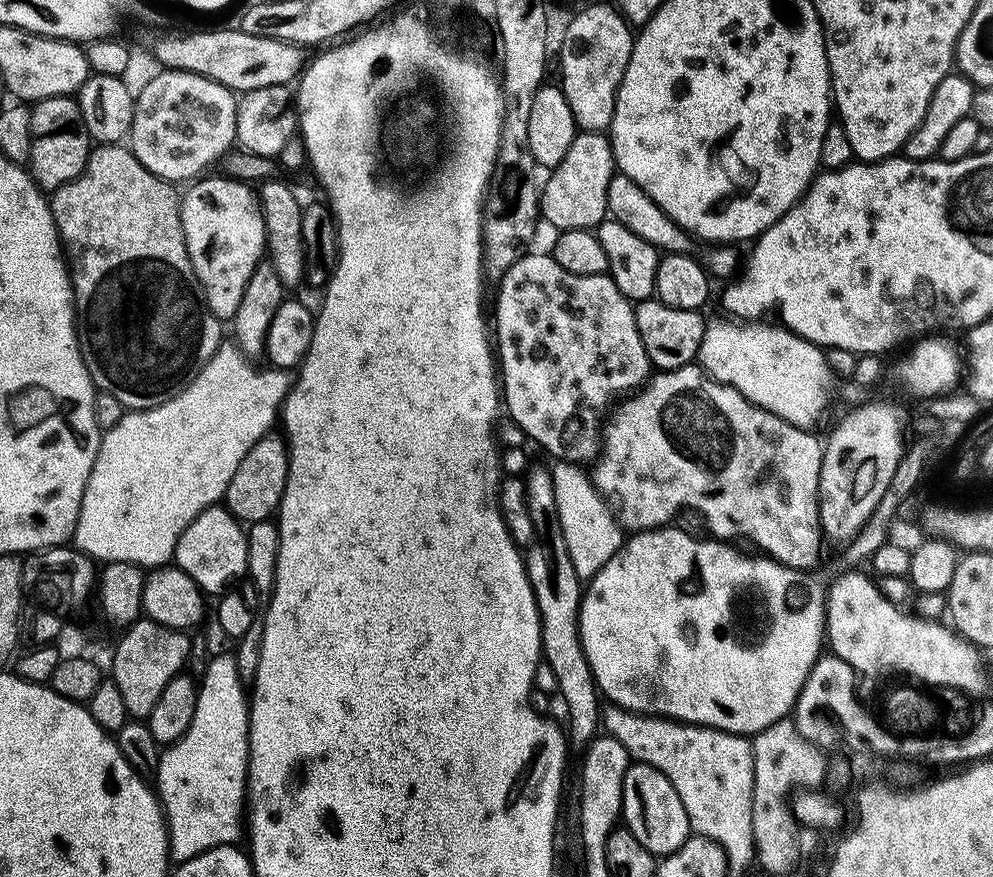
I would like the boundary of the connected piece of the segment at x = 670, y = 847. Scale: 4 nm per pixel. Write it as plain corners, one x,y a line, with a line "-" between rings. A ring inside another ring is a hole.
633,763
627,772
623,790
622,817
625,827
628,827
634,838
650,850
650,854
657,858
672,856
692,835
689,814
682,803
681,795
677,788
670,782
667,773
652,767
649,764

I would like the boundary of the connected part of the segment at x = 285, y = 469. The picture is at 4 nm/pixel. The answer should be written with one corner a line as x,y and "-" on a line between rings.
283,435
264,436
256,440
254,450
246,454
234,482
230,482
226,497
226,507
244,526
260,524
272,520
279,513
280,504
286,494
286,482
290,474
288,446

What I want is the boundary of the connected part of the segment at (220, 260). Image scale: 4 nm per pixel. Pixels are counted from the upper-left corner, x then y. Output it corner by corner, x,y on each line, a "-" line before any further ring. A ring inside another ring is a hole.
231,178
208,179
193,183
187,189
189,192
183,193
182,230
186,234
188,257
204,288
210,310
221,322
232,322
268,252
268,220
251,183

